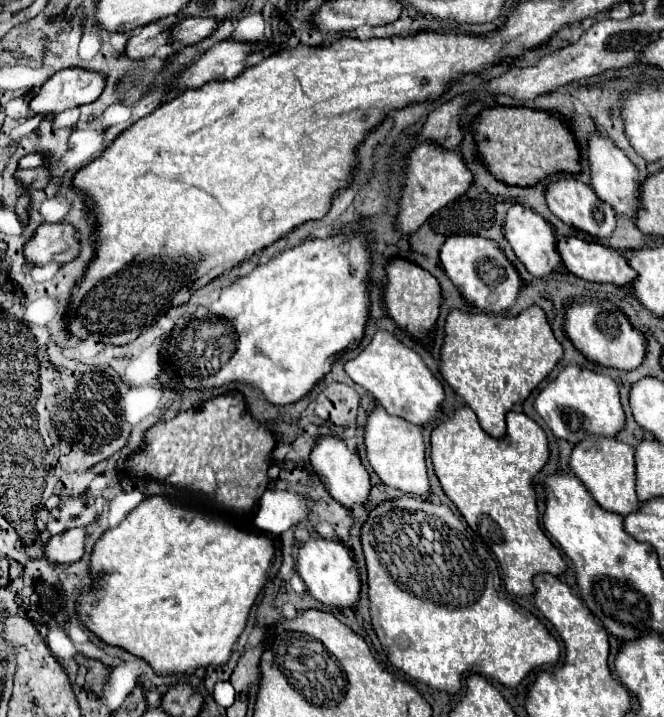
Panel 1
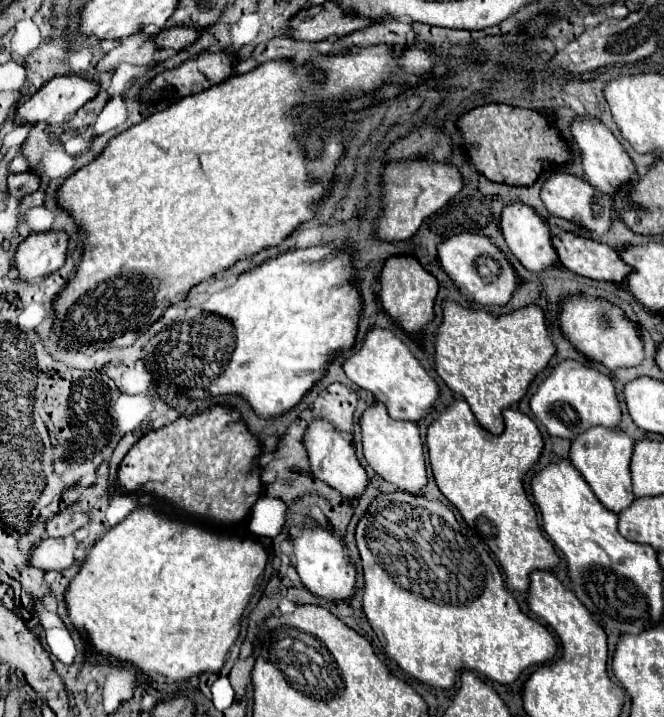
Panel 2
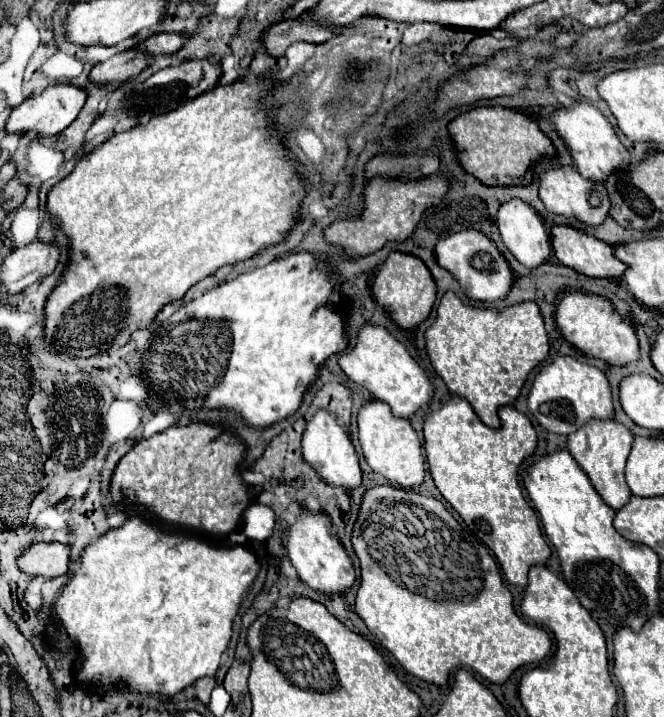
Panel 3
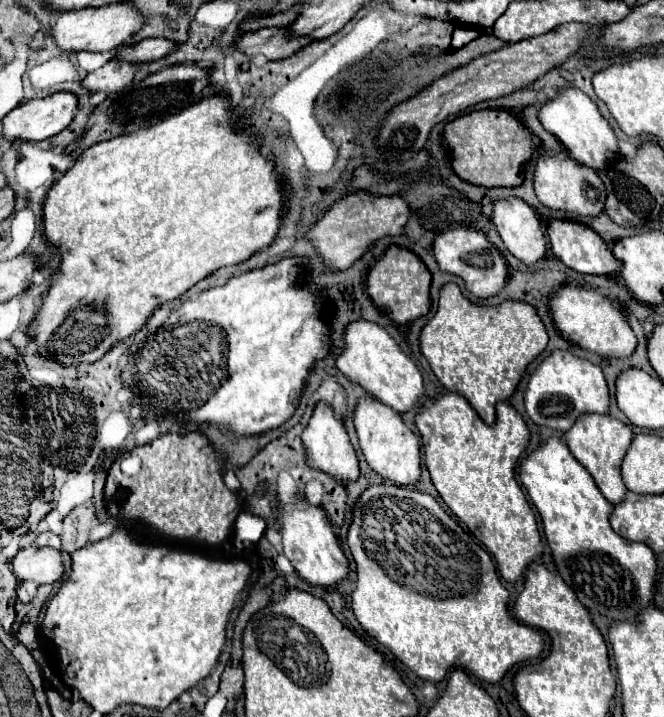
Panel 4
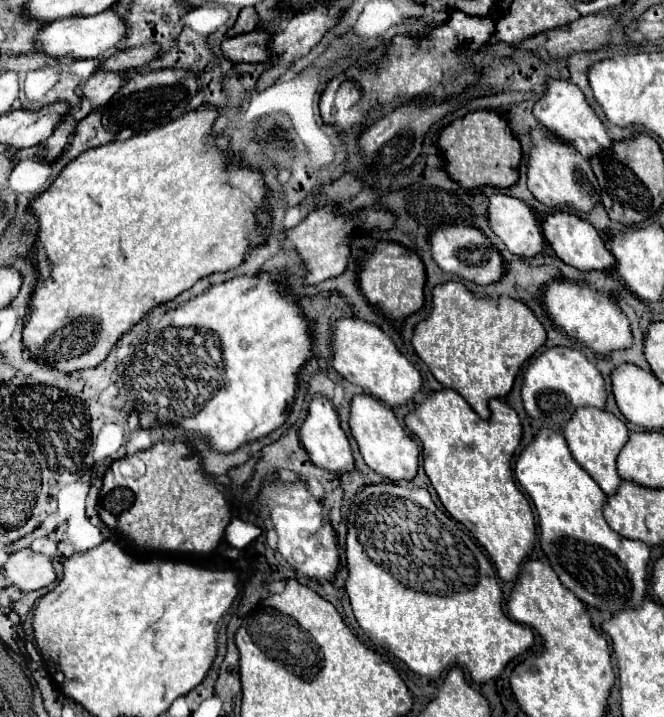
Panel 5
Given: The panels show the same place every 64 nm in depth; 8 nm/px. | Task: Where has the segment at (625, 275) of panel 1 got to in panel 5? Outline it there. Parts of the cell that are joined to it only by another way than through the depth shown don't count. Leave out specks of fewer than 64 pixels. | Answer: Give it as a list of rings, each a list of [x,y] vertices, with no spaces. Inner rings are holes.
[[[572,212],[548,214],[546,220],[540,224],[540,228],[542,228],[546,242],[556,252],[556,256],[568,266],[574,266],[578,270],[606,270],[614,264],[614,256],[606,250],[606,244],[600,238],[600,234],[596,232],[596,228],[588,220],[584,220]]]

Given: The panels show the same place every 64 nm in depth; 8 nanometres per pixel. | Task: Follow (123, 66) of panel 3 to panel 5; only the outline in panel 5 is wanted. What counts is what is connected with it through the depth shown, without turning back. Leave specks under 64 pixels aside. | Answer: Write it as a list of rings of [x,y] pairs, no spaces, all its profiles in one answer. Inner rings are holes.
[[[98,70],[82,86],[84,100],[90,102],[92,110],[98,110],[100,106],[104,106],[112,98],[112,94],[116,94],[120,90],[122,84],[124,84],[124,74],[122,72]]]

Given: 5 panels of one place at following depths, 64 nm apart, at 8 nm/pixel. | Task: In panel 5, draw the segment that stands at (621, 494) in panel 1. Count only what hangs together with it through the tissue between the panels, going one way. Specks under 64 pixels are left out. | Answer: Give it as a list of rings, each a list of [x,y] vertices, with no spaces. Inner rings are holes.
[[[584,406],[574,410],[562,432],[574,460],[596,480],[604,494],[614,494],[616,488],[620,486],[620,476],[616,472],[616,456],[628,440],[628,428],[624,426],[624,422],[604,408]]]

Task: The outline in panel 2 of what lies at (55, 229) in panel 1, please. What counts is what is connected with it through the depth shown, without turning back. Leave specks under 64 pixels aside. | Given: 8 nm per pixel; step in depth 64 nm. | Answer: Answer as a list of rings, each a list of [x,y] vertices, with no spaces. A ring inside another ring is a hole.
[[[42,232],[42,234],[32,234],[28,236],[16,250],[14,260],[12,260],[12,270],[16,272],[16,280],[20,282],[32,282],[38,276],[46,276],[56,272],[66,258],[66,246],[68,246],[68,236],[64,232]]]

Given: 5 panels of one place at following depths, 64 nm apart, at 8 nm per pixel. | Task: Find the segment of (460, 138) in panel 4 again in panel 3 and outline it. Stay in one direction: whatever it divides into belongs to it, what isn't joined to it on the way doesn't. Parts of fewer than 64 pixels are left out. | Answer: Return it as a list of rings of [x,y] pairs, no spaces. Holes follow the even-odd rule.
[[[482,106],[464,112],[448,124],[448,132],[458,150],[458,162],[462,170],[472,174],[484,186],[530,184],[530,164],[540,156],[554,156],[556,152],[532,116],[502,106]]]

